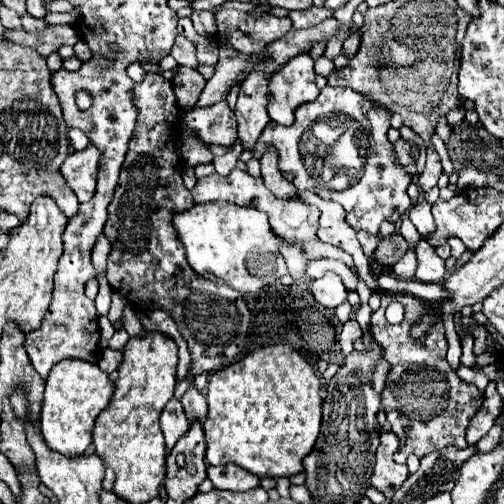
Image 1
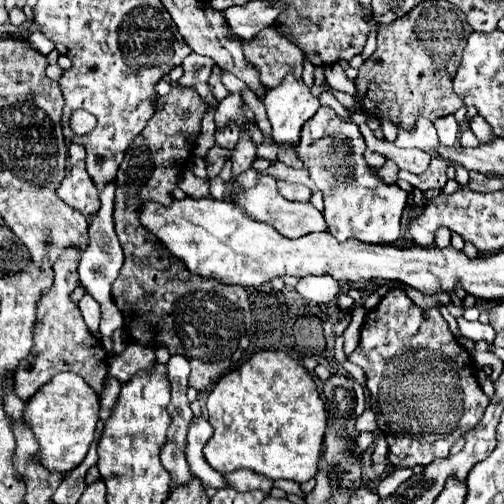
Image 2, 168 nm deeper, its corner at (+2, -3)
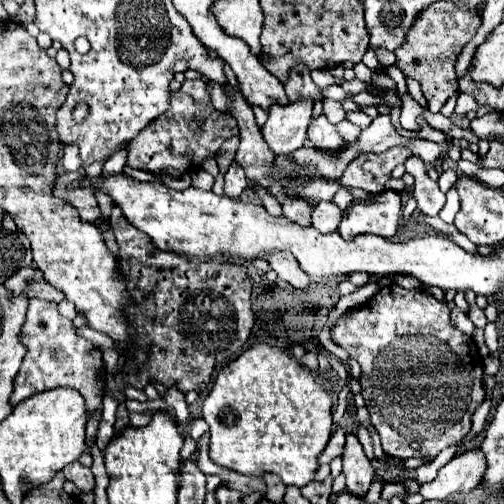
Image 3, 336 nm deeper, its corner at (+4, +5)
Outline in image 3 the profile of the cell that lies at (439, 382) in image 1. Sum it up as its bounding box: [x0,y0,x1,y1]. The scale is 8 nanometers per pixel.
[332,284,486,460]

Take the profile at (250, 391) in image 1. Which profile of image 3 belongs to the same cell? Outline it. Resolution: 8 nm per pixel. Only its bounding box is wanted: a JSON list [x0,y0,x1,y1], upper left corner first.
[202,344,332,488]

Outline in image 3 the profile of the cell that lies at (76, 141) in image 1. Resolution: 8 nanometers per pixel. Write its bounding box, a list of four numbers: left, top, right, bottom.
[62,146,82,172]

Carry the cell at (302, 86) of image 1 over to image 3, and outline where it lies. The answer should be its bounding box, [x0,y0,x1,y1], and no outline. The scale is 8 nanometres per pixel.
[262,100,314,154]

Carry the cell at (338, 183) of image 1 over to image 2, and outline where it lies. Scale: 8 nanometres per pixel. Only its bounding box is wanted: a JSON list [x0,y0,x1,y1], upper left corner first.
[296,108,408,244]

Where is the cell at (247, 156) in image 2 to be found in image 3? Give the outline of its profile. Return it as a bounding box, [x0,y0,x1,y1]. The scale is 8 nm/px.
[224,162,248,198]

